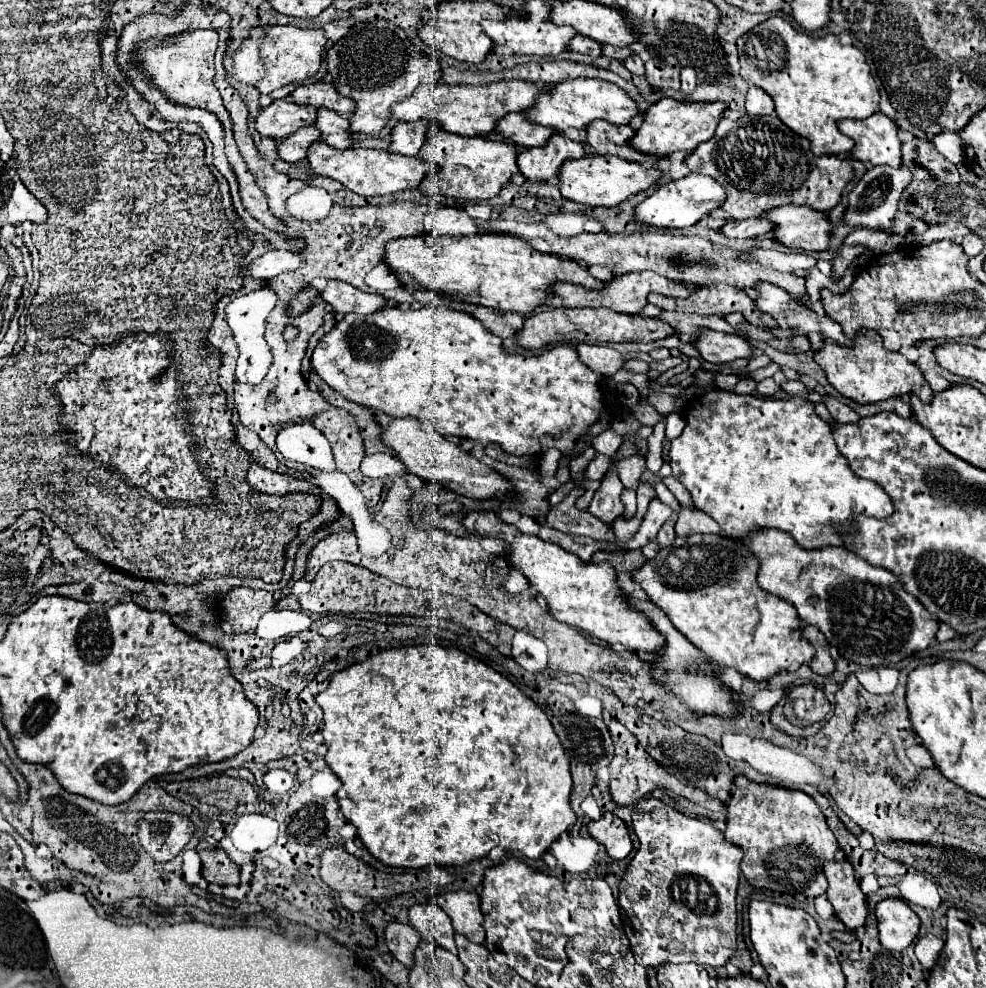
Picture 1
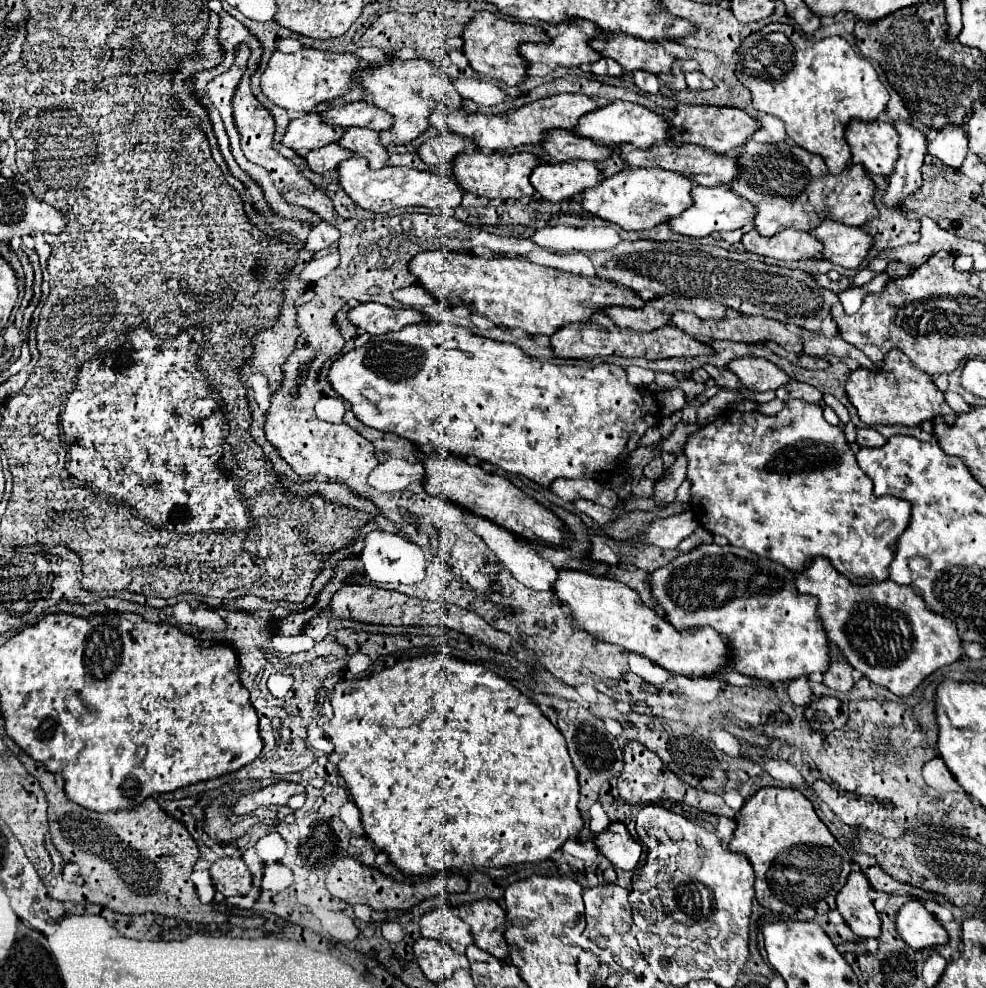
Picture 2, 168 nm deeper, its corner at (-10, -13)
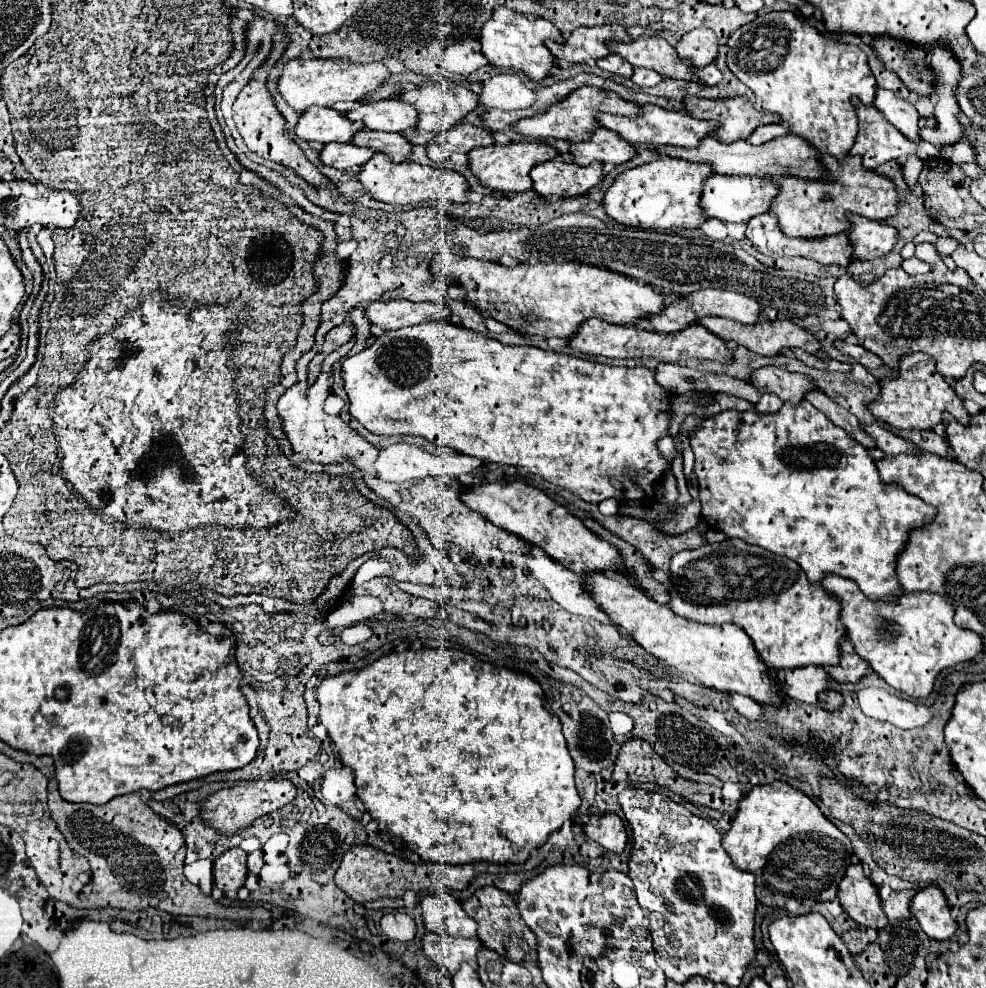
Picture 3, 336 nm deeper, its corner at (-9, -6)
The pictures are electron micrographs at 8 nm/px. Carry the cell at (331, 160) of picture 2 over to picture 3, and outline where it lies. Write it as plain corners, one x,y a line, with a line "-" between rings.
329,143
321,151
321,161
325,165
331,165
335,169
351,169
351,167
361,167
375,155
373,149
357,147
353,143
341,145
341,143

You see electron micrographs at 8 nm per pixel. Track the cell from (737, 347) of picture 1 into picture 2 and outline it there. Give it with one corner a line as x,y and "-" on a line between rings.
752,356
734,358
728,364
728,370
732,370
740,378
740,382
754,392
776,390
790,380
786,372
782,372
778,366
774,366
766,358
752,358

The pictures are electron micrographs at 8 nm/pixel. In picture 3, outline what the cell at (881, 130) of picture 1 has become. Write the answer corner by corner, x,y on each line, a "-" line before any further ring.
855,101
855,111
859,115
859,135
857,135
857,141
851,149
851,155
861,155
863,165
867,169
875,169
891,159
901,159
907,155
925,155
927,151
929,151
929,159
935,159
939,155
939,149
931,143
929,145
925,141
911,143
905,135
901,135
899,129
895,129
891,123
887,123
887,119
883,119
883,113
879,113
873,105
863,105
863,103

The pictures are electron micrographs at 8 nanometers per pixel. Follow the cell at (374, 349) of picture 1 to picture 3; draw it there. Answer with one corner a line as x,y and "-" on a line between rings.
431,321
421,323
413,327
403,327
397,331
389,331
381,337
377,337
367,349
361,353
347,357
343,363
341,377
345,381
345,391
349,395
351,407
349,413
371,433
375,435
419,435
425,437
441,447
451,447
459,453
473,455
481,461
491,461
499,465
513,465
513,467
525,467
529,473
543,477
545,481
569,489
575,495
579,495
587,503
601,503
605,499
617,499
621,501
641,501
653,497
655,483
669,473
671,461
665,459
659,449
657,441
669,433
669,423
673,417
671,409
671,393
665,391
657,379
655,371
647,367
609,367
601,363
591,363
579,357
543,351
537,347
519,347
519,345
503,345
491,337
485,337
481,333
475,333
471,329
447,323
447,321

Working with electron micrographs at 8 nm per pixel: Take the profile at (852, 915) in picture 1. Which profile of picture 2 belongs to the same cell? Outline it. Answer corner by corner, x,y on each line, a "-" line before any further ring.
852,872
846,886
838,892
836,898
838,912
860,938
878,938
880,936
880,916
872,906
870,884
862,872

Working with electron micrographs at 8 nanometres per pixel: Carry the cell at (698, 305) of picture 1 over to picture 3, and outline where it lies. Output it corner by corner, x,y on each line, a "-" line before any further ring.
703,317
699,321
703,327
707,327
711,333
719,335
723,341
735,341
743,347
747,347
749,351
755,351
759,355
765,355
765,357
771,357
771,355
779,355
783,353
785,349
793,349
793,347
799,347
799,349
805,349
807,353
813,353
817,355
819,349
821,349
821,343
817,341
815,335
811,335
809,331
801,329
799,325
791,323
791,321
759,321
757,325
741,325
741,323
735,323
731,319
719,319
719,317

